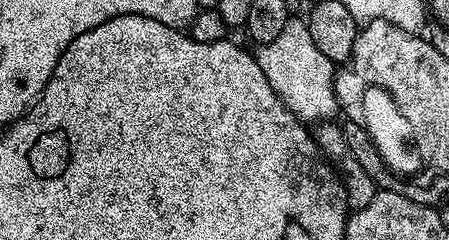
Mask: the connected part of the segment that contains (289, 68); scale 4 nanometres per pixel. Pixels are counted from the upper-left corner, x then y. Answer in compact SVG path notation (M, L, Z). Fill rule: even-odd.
M293 17L274 36L274 40L263 43L255 51L256 62L266 72L266 80L270 80L270 88L282 100L282 104L305 124L319 124L335 119L340 110L336 99L336 79L334 64L314 45L310 37L310 28L303 17Z

